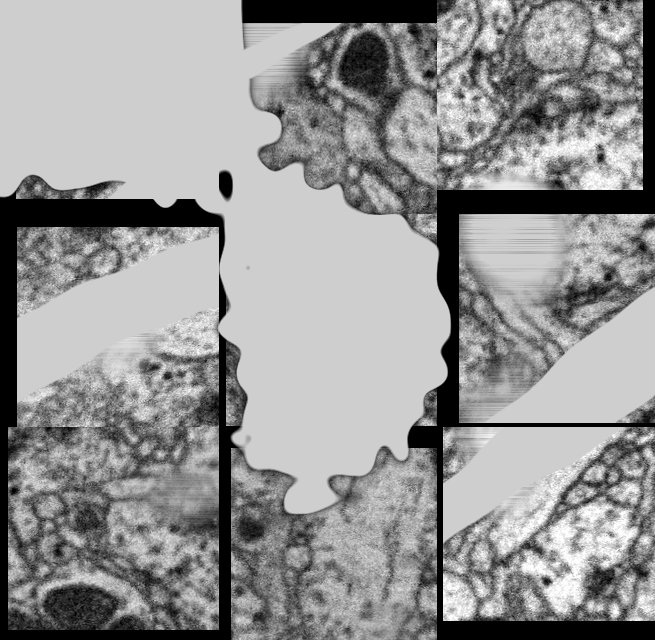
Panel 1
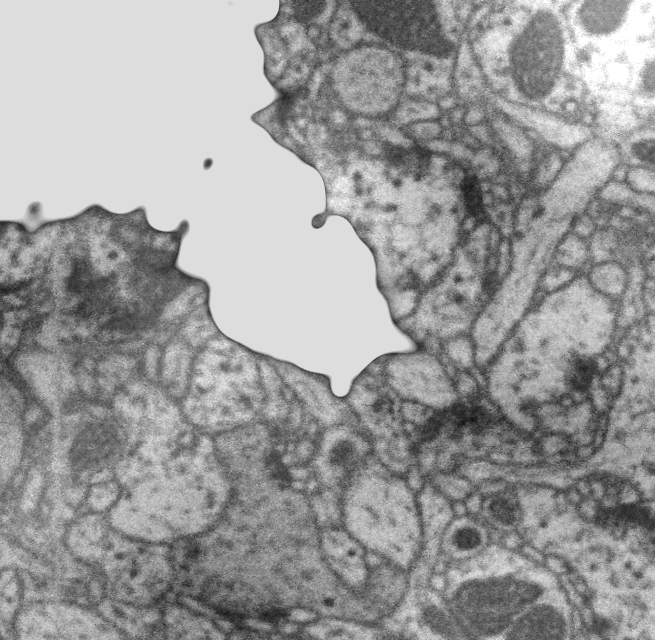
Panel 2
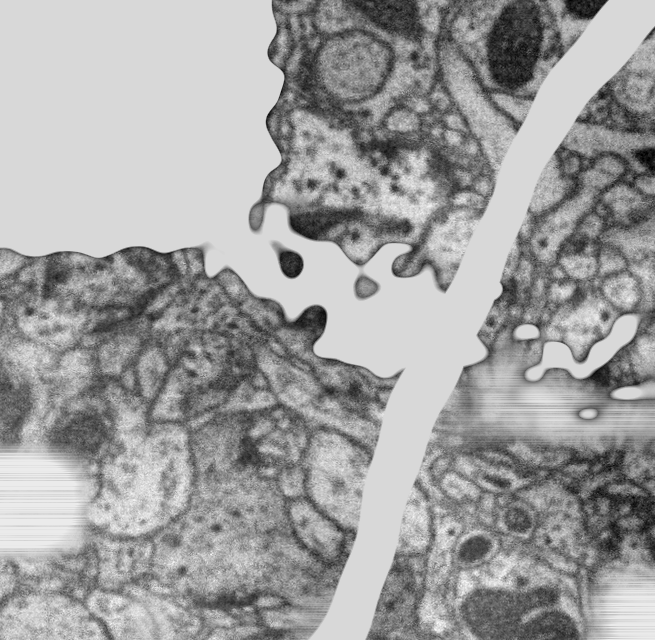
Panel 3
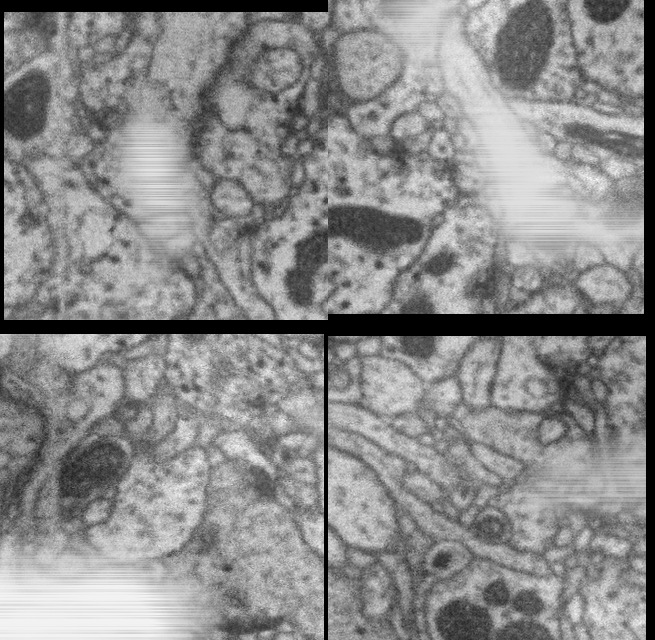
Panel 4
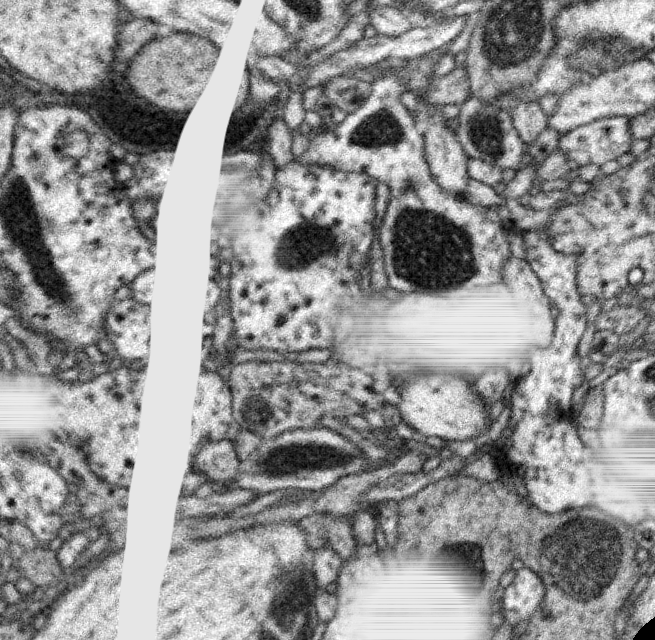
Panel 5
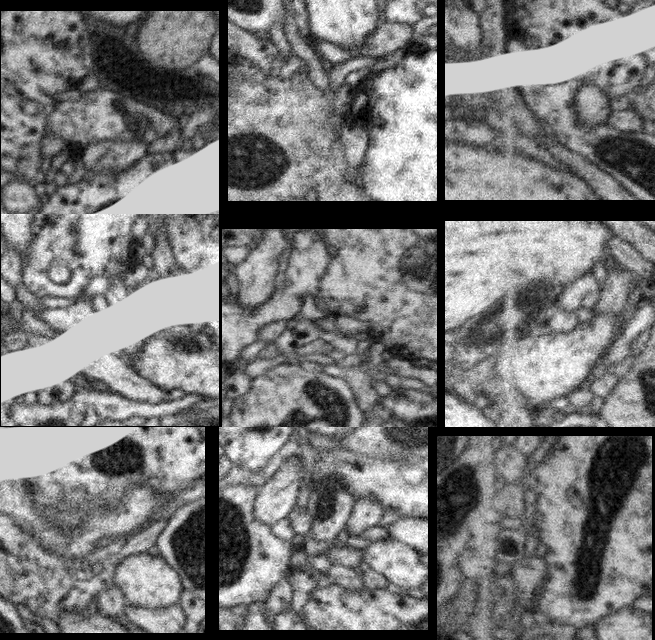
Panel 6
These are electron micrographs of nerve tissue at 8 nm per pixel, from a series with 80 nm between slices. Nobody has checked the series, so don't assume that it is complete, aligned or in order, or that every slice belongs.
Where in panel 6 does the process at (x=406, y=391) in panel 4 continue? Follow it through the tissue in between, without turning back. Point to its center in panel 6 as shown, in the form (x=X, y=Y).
(x=148, y=581)

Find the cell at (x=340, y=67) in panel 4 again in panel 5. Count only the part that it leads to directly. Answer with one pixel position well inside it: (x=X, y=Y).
(x=179, y=73)

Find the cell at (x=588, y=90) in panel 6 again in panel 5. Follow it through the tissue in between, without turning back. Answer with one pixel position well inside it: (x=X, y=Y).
(x=219, y=461)

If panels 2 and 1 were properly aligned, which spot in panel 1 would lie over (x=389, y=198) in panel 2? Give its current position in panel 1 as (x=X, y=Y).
(x=581, y=151)

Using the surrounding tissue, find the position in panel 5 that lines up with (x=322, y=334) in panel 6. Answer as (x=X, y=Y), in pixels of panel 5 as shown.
(x=622, y=324)

